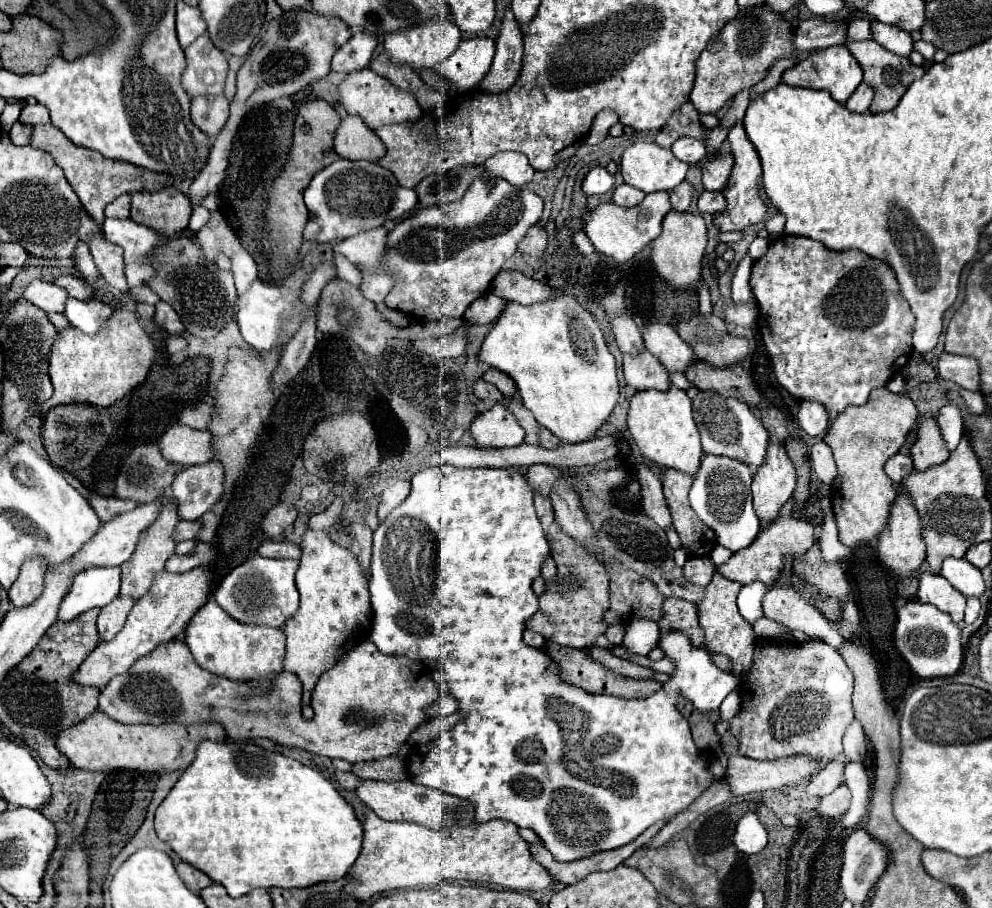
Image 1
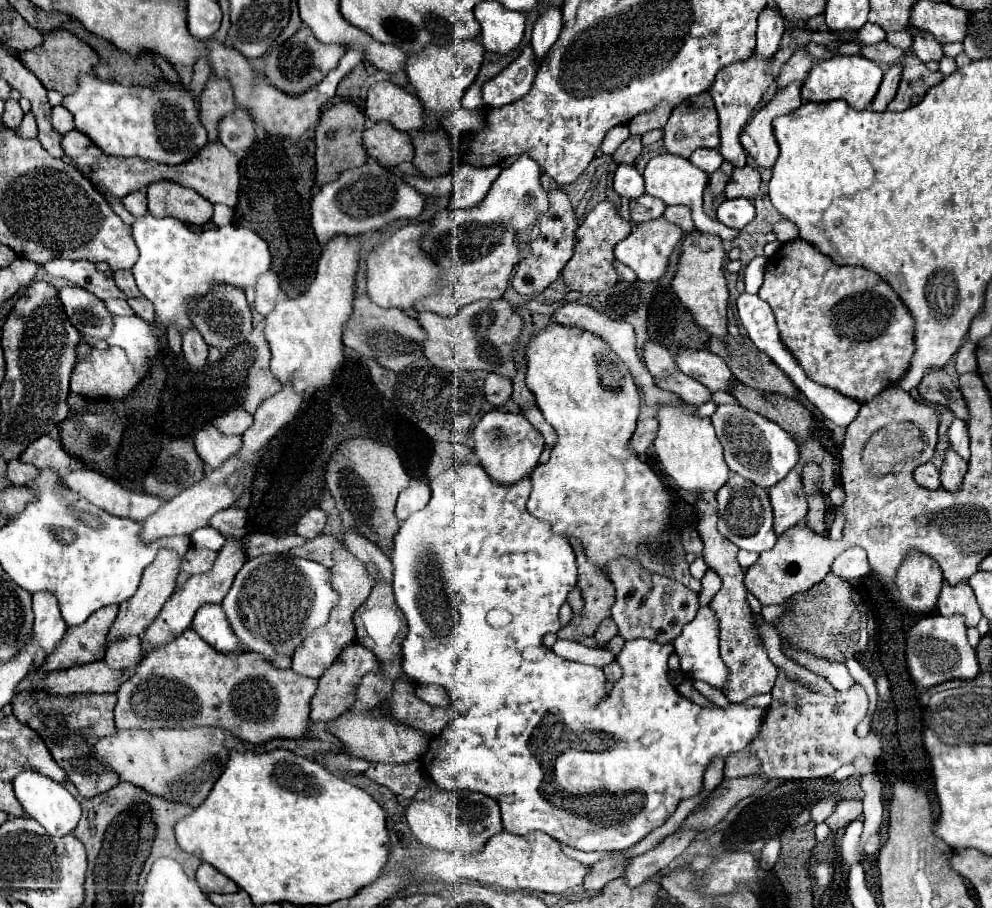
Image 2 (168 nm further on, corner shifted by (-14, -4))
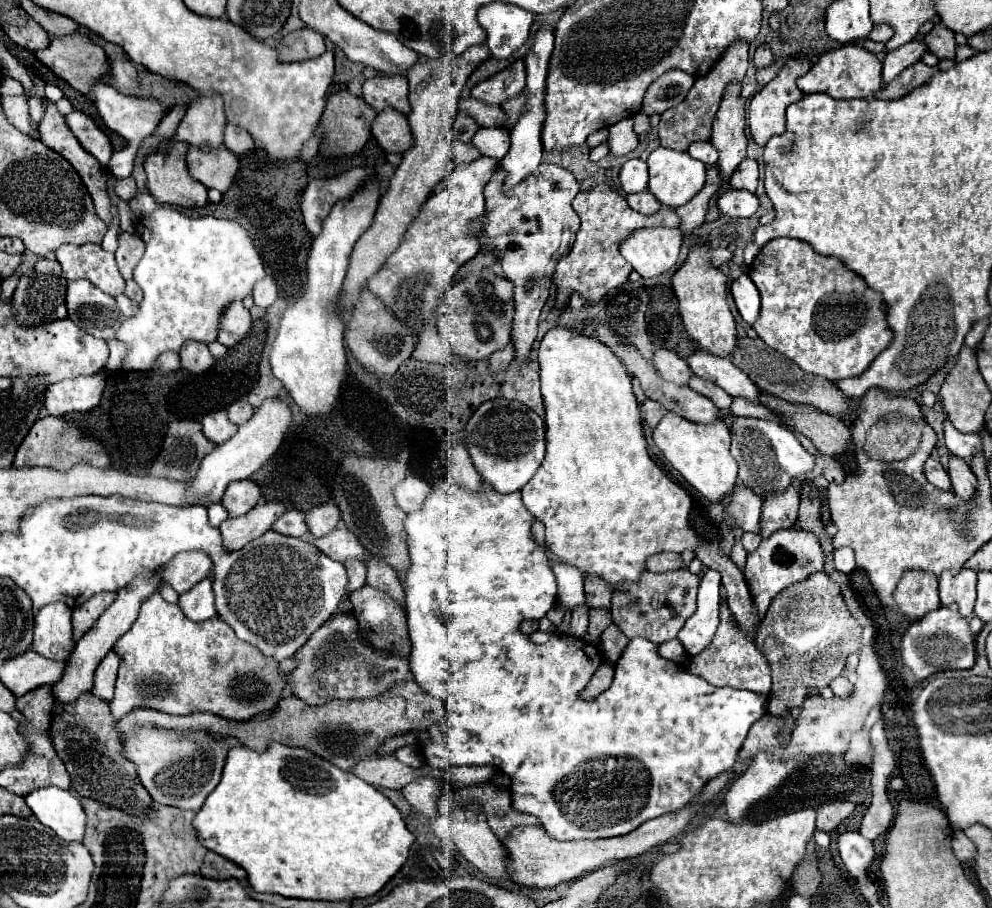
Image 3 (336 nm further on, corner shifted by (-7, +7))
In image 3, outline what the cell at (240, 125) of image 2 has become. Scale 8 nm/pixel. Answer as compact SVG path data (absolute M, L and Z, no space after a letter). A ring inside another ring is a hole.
M227 125L225 127L225 147L233 151L235 155L245 155L247 151L253 149L253 137L235 125Z

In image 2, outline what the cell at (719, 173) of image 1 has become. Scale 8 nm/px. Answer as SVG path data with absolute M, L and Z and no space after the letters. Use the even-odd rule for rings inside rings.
M752 166L734 168L732 178L726 186L726 198L754 198L760 186L760 172Z

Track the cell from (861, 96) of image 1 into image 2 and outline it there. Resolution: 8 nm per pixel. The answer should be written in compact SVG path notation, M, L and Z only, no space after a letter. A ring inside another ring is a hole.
M890 66L890 68L886 70L884 80L882 80L882 84L880 84L880 90L878 90L876 98L874 98L872 104L870 104L870 108L872 108L874 112L884 112L886 106L890 104L890 100L896 96L898 82L900 82L900 74L902 74L900 66Z

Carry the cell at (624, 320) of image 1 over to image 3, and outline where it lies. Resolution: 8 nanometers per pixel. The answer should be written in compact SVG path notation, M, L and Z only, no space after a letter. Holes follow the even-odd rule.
M657 349L653 363L655 363L655 369L659 371L659 375L665 381L671 381L671 383L677 383L677 385L687 385L691 375L693 375L687 361L681 359L677 353L667 351L667 349Z

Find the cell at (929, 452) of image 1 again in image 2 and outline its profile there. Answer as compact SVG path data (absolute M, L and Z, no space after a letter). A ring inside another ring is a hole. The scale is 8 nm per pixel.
M952 448L946 450L946 458L944 464L940 468L940 480L942 480L942 488L944 490L958 490L962 484L962 478L968 470L968 462L964 458L960 458Z

